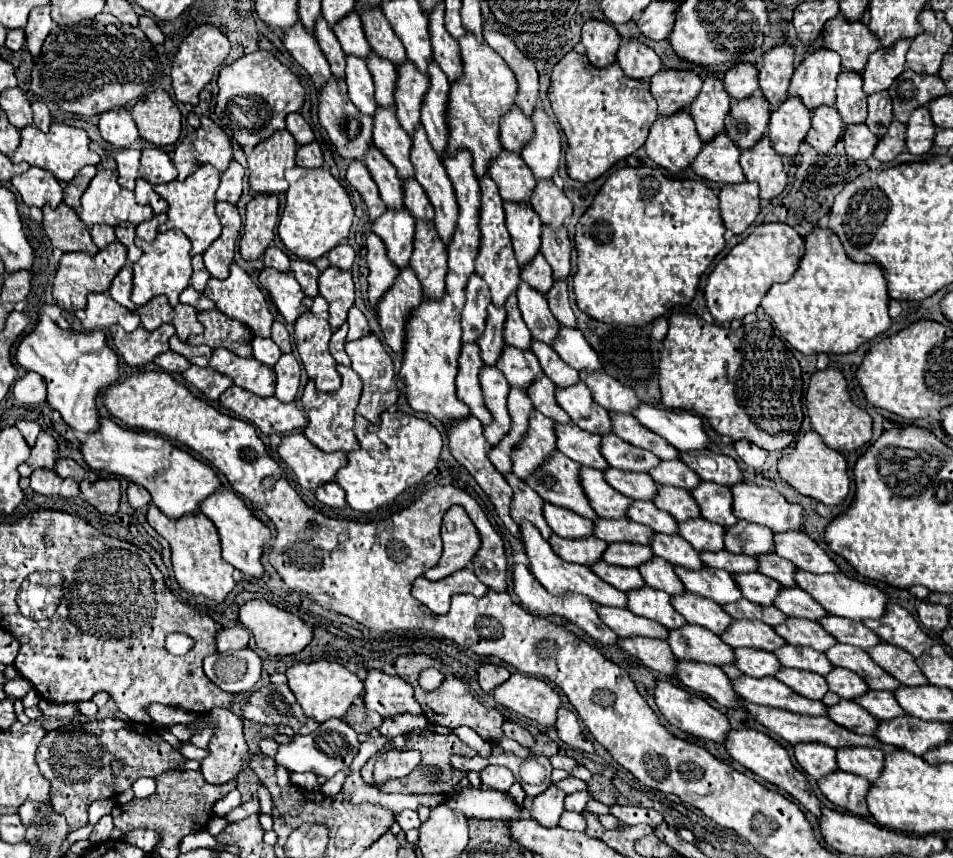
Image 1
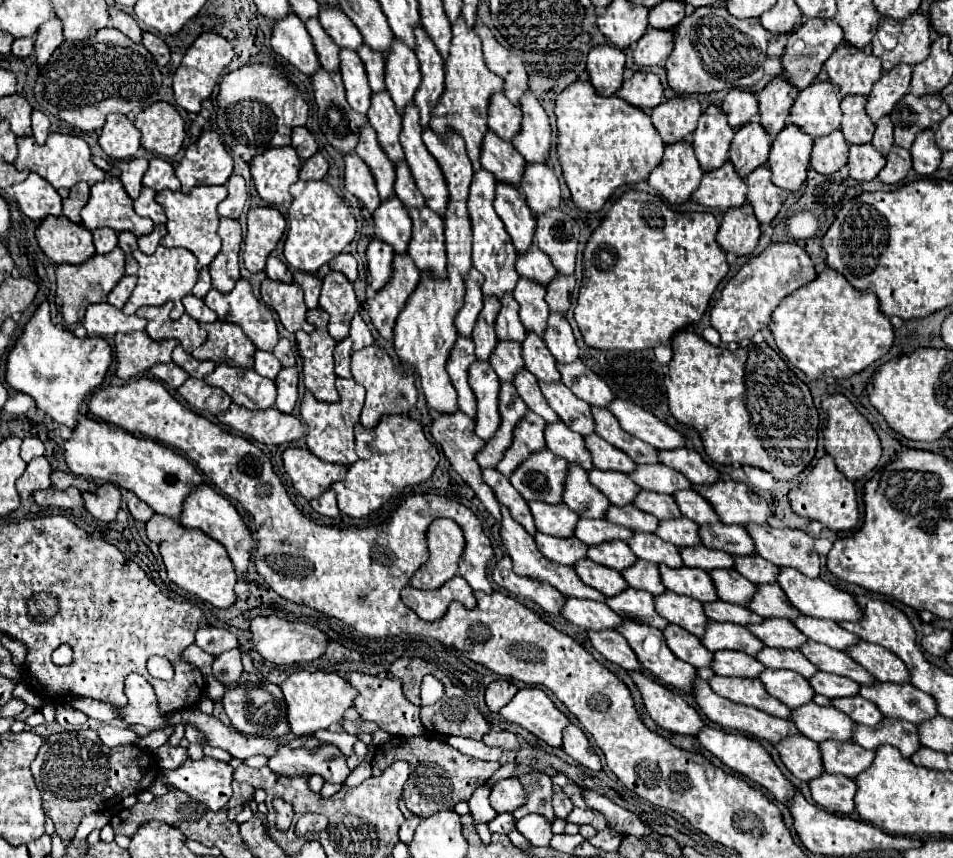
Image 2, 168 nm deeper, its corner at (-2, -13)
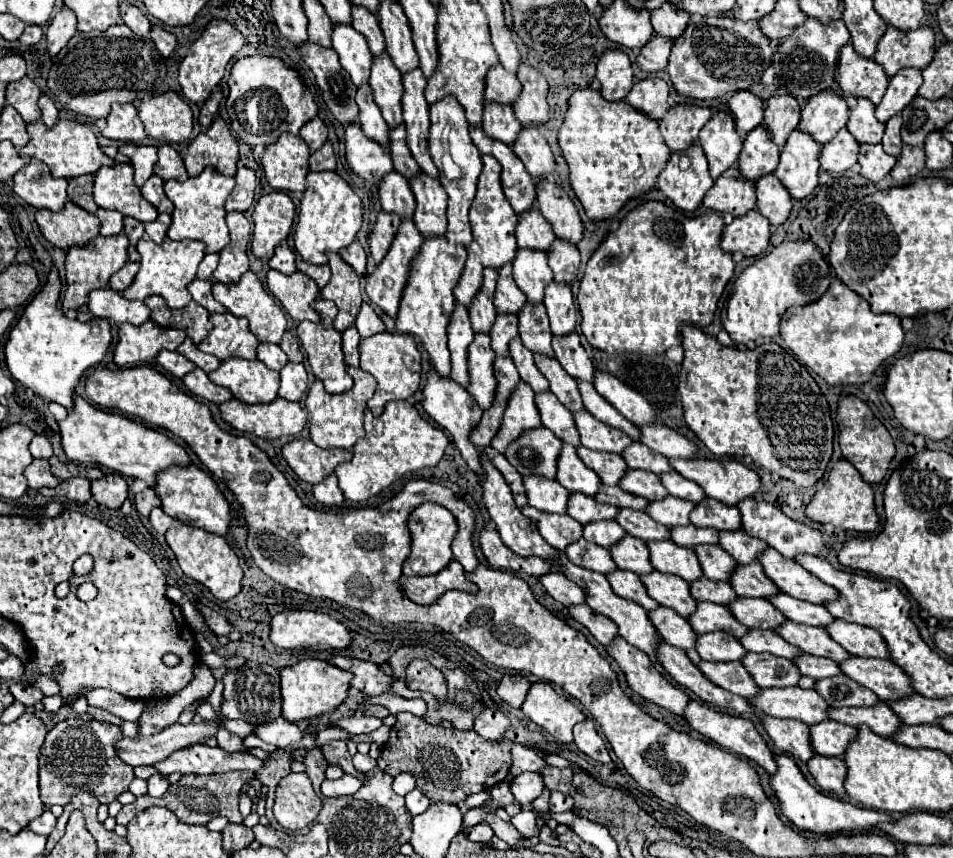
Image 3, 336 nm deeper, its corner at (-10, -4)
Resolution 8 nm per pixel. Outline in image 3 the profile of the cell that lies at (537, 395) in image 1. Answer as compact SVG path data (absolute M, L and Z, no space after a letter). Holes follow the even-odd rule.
M521 338L513 340L513 344L509 346L509 354L511 354L513 362L515 362L515 368L517 368L519 376L521 376L521 380L525 380L533 388L533 392L549 390L547 380L537 370L535 362L533 362L533 354L521 344Z

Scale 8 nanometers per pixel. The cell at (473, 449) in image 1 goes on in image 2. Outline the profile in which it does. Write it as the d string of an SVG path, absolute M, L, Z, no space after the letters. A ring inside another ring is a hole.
M457 411L457 413L453 413L453 415L435 415L433 425L431 425L431 435L433 435L433 439L441 445L441 449L443 449L443 453L445 453L445 457L449 459L451 467L453 467L453 469L463 477L463 481L475 491L477 499L479 499L479 501L485 505L485 509L497 519L497 523L501 523L499 501L497 501L495 493L489 489L489 485L483 481L483 477L481 477L481 467L479 467L477 461L475 461L475 455L485 447L485 441L481 441L481 439L473 433L473 425L475 425L475 421L469 419L469 417L467 417L465 413L461 413L461 411Z

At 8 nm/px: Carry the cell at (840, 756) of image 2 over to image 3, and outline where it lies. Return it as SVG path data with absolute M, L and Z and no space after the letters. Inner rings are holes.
M823 720L821 724L811 724L811 744L815 754L821 756L843 756L851 738L855 736L855 728L847 724L839 724L835 720Z

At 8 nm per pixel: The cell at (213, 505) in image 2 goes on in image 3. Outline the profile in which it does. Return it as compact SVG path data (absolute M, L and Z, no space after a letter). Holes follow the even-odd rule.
M195 464L185 468L165 468L157 474L155 492L161 498L161 508L181 522L187 522L189 526L205 528L209 532L217 532L219 536L225 536L229 532L229 504L219 492L217 484L211 480L211 476L203 470L199 470Z

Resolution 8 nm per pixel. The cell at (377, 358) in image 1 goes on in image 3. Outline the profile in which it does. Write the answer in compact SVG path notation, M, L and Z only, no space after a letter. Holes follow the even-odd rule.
M351 326L343 332L343 354L349 366L359 366L359 350L361 350L361 368L377 380L375 396L367 402L367 408L373 412L373 416L379 416L387 402L407 400L415 394L415 390L419 388L419 380L421 380L421 356L419 356L413 336L381 332L371 338L361 340L357 328Z

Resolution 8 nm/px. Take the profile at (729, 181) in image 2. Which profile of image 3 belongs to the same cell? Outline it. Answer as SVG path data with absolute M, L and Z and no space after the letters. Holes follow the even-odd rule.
M733 166L729 172L723 172L713 188L705 194L703 204L715 212L729 212L731 216L739 218L745 216L749 210L755 210L755 190L751 188L753 182L745 180L741 172Z

